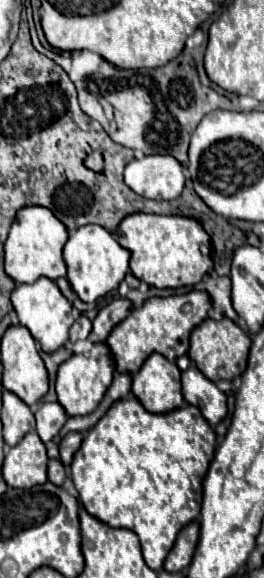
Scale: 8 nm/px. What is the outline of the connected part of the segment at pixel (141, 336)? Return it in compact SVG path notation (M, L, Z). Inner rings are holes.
M190 291L184 295L154 297L144 301L144 305L132 309L130 315L120 325L116 325L112 335L108 337L108 345L116 359L116 371L136 373L146 361L146 357L152 353L160 353L168 361L176 363L176 359L188 351L190 331L208 317L210 309L212 309L212 299L206 291ZM186 303L190 303L190 311L184 311Z

